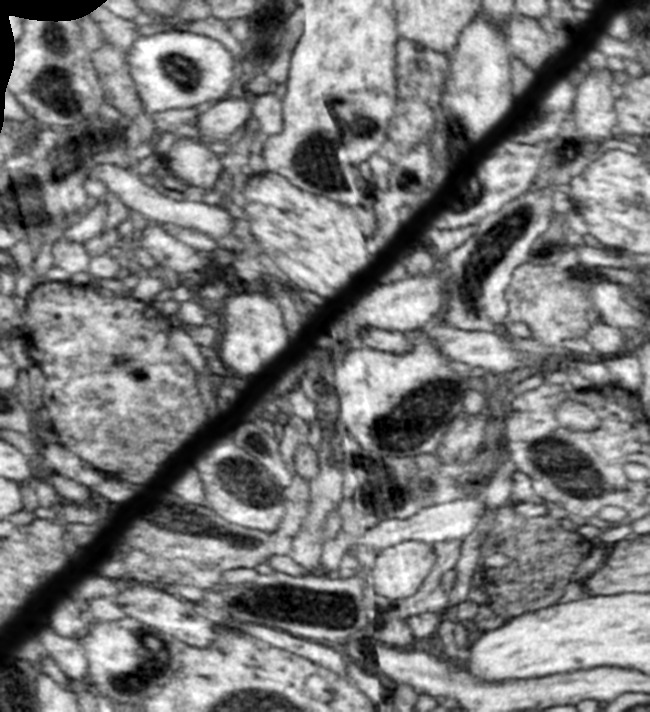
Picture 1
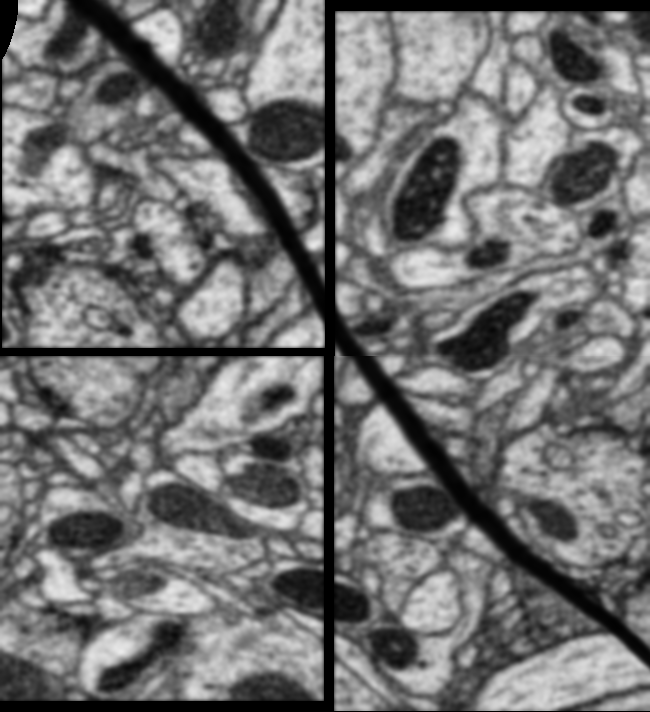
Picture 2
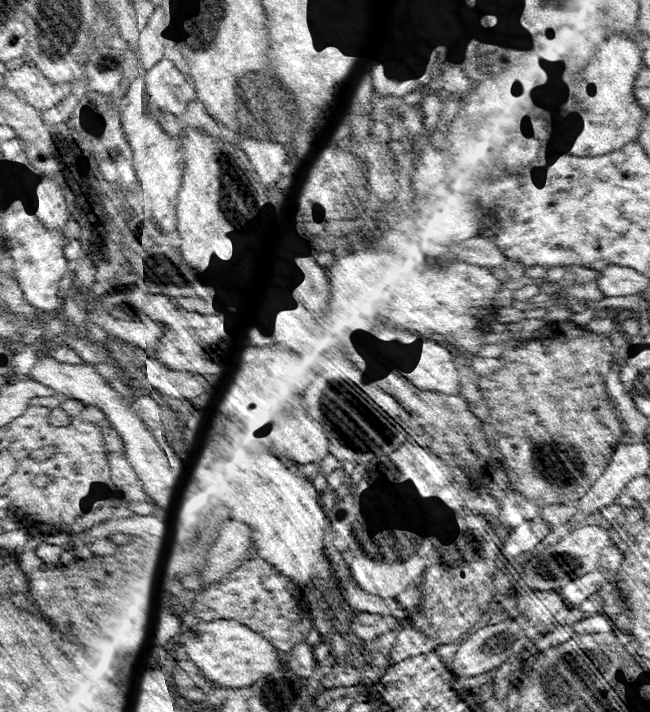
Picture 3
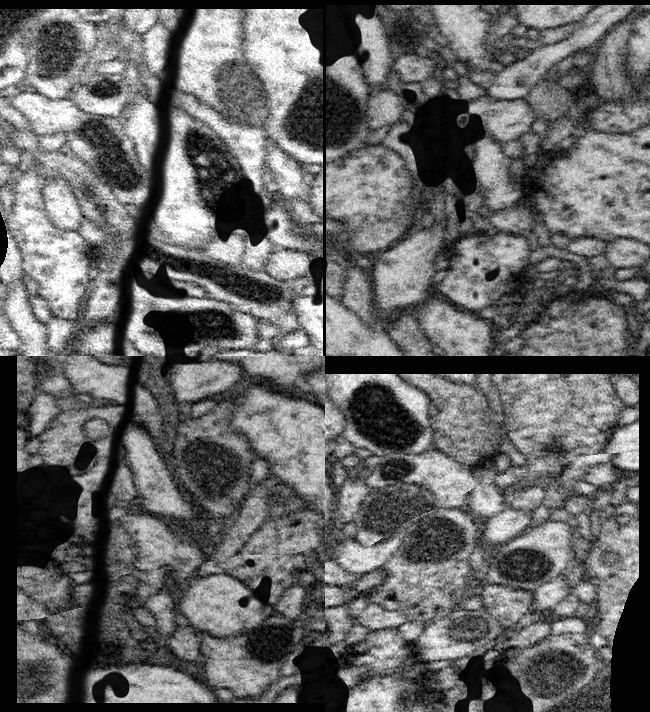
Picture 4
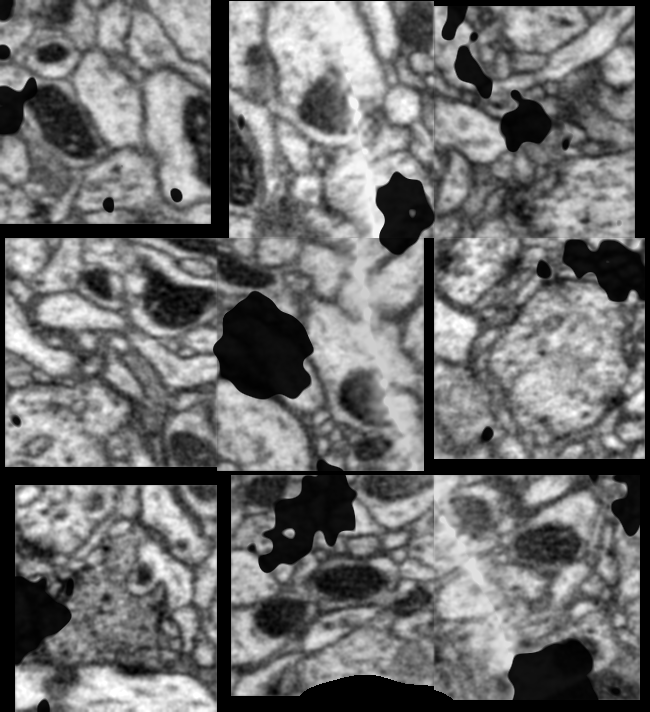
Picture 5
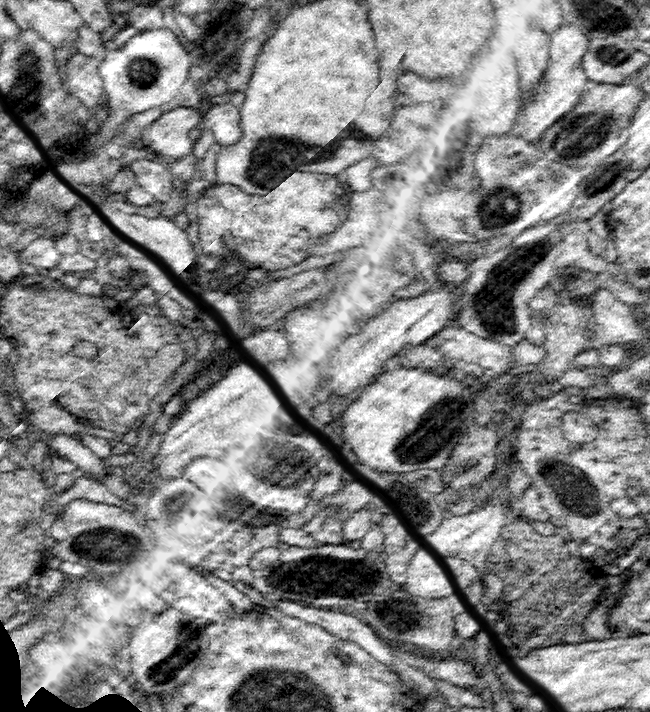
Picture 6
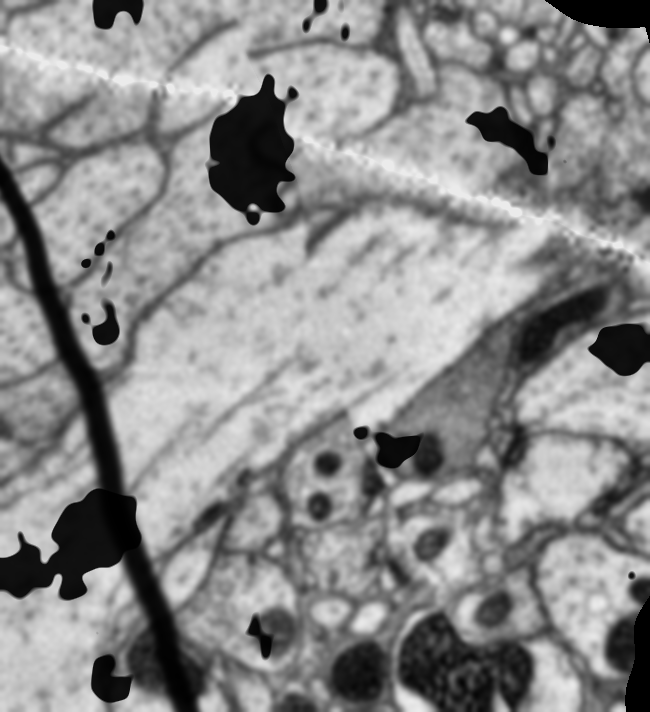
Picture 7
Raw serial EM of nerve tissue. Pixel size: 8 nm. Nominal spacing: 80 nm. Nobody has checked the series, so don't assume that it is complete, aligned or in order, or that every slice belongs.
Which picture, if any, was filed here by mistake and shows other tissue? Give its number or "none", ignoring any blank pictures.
7

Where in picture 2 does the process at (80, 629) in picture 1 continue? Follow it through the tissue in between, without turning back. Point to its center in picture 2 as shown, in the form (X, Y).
(60, 576)

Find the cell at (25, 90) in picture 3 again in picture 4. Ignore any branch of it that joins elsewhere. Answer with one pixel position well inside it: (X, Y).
(97, 140)

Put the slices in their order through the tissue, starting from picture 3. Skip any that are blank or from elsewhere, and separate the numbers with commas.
3, 4, 5, 2, 6, 1

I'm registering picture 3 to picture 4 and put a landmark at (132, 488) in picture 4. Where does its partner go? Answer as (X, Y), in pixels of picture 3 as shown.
(145, 493)

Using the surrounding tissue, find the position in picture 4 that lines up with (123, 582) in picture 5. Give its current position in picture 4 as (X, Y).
(123, 562)

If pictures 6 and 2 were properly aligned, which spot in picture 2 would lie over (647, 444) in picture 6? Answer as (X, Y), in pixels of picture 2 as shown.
(626, 472)

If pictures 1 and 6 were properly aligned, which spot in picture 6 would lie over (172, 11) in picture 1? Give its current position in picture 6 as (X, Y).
(134, 15)

